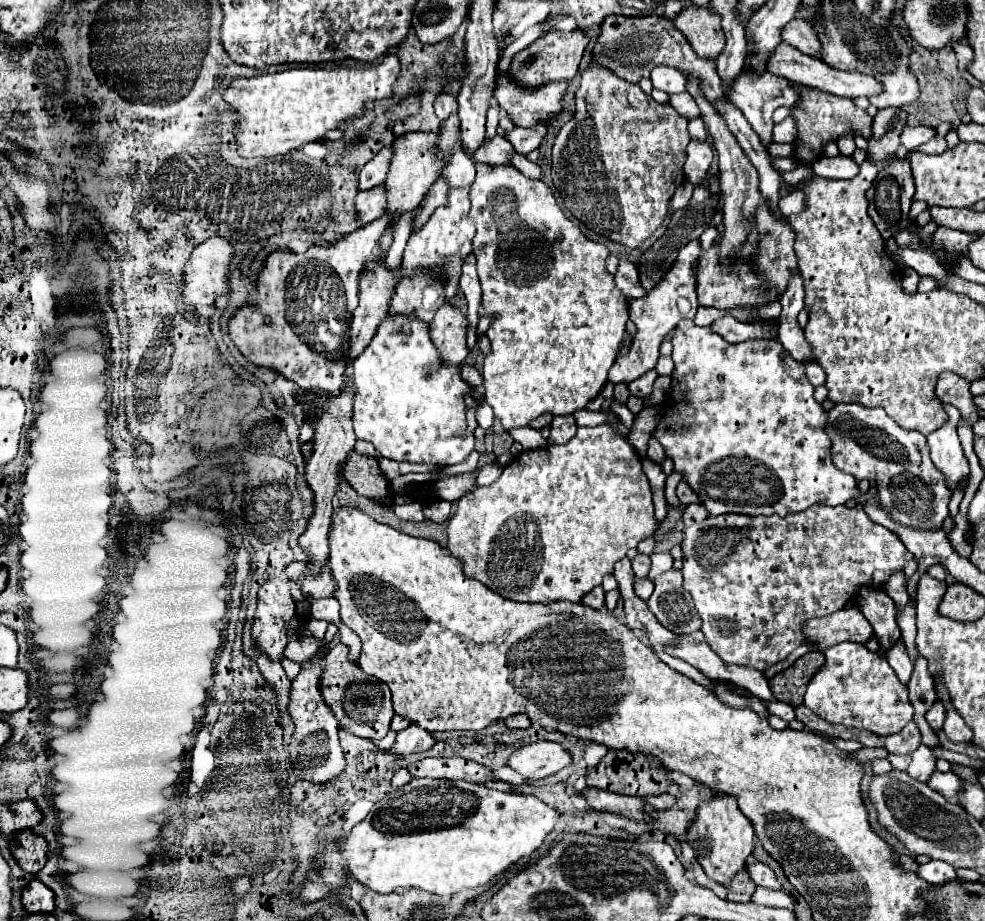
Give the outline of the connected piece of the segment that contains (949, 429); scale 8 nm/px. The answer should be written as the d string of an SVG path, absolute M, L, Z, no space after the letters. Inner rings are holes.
M943 404L943 409L948 414L947 423L933 431L929 435L929 449L931 449L931 461L935 467L945 475L945 481L949 483L949 489L963 489L969 481L969 461L963 455L959 437L957 437L957 421L961 419L961 413L954 406Z

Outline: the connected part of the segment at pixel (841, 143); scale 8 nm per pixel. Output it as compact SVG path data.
M841 135L841 139L837 139L837 147L839 147L841 155L853 155L853 151L855 151L853 135Z

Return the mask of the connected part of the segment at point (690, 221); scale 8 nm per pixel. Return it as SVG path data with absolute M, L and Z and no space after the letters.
M695 187L691 201L687 203L687 207L677 209L671 217L671 223L667 227L667 231L663 233L663 237L659 237L641 257L639 257L639 283L645 291L651 291L663 277L665 273L671 269L671 265L675 263L675 257L679 253L681 247L685 247L689 241L699 239L699 235L707 229L707 227L719 227L723 223L723 211L721 211L721 201L715 195L709 195L709 191L705 187Z

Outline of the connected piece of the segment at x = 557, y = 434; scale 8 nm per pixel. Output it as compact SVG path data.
M573 415L553 417L549 443L565 443L565 441L569 441L575 435L575 431L577 431L577 423L575 423Z

